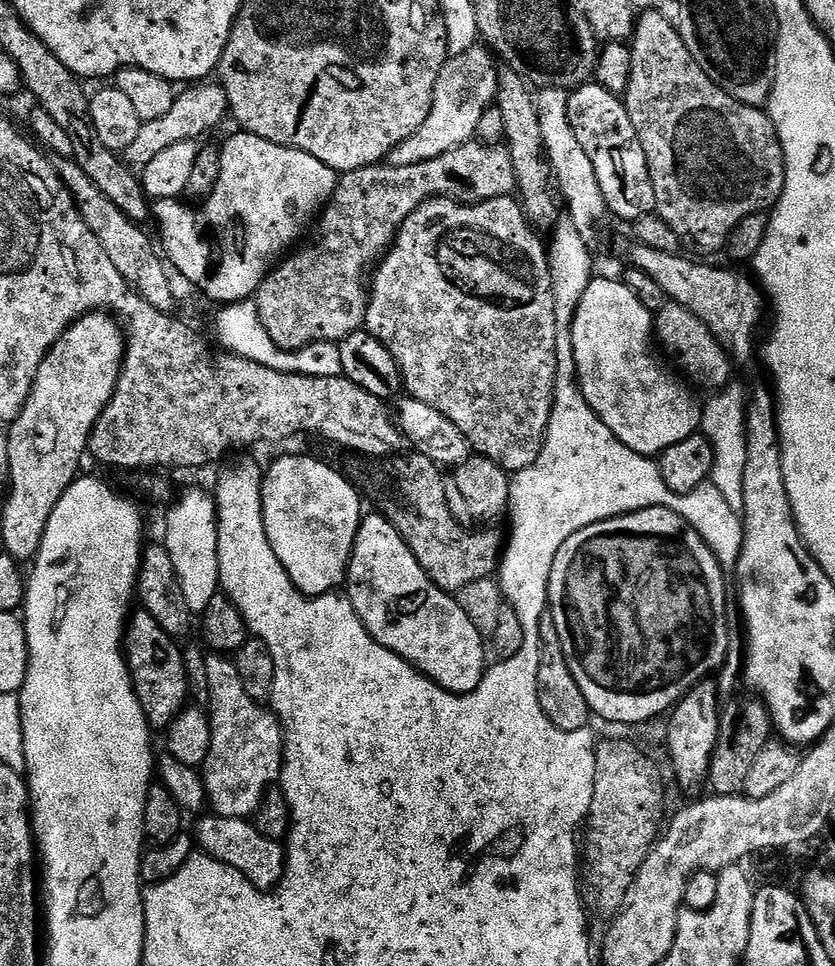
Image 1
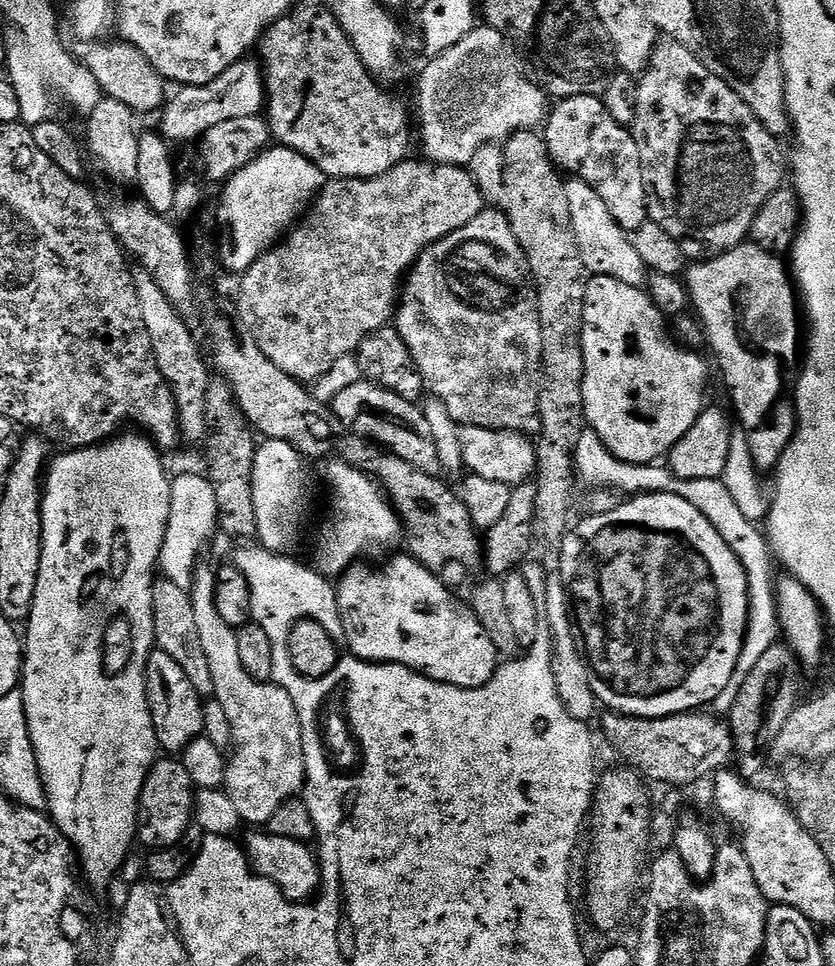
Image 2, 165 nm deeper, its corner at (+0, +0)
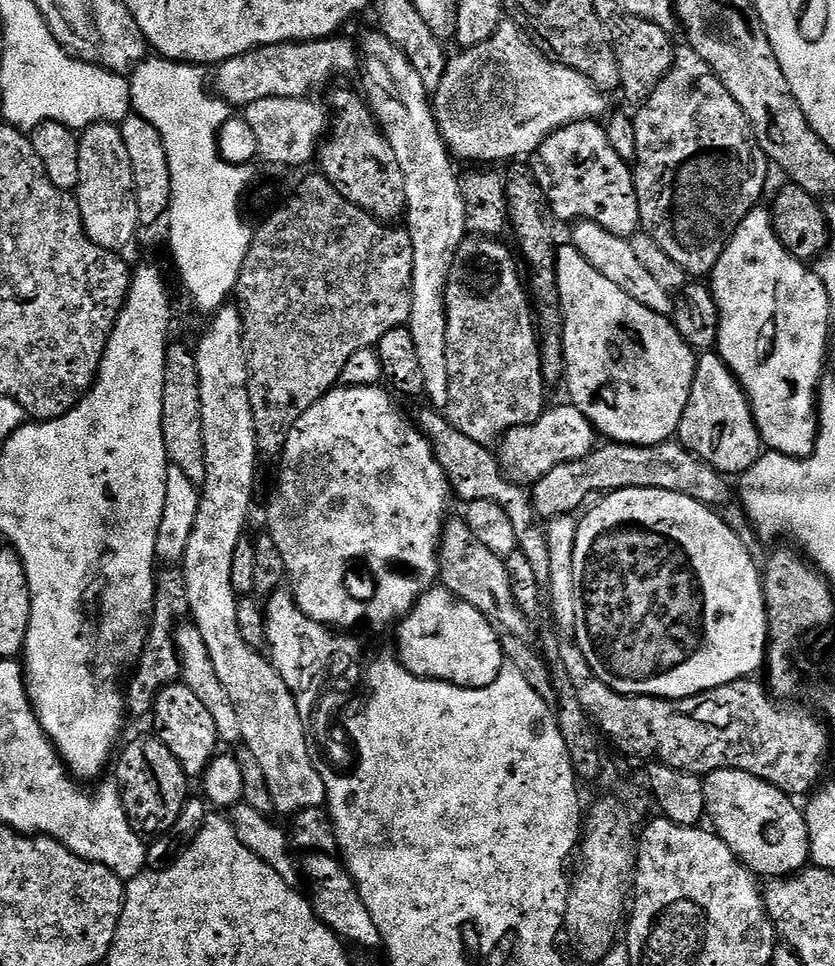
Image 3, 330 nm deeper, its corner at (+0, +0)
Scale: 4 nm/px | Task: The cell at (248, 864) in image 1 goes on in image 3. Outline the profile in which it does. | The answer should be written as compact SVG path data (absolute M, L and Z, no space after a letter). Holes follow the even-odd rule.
M309 852L299 861L298 872L302 880L308 883L306 899L321 924L325 924L335 936L349 945L357 944L360 948L381 947L378 926L374 926L374 918L370 918L370 910L366 910L366 902L362 902L362 894L358 894L358 886L343 860Z

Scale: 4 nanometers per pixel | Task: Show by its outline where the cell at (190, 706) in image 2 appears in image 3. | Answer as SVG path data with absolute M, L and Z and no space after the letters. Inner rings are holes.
M182 682L163 688L150 713L150 721L156 727L154 736L165 744L181 764L189 778L203 776L206 766L217 755L218 741L214 730L214 717L206 710L206 705Z

